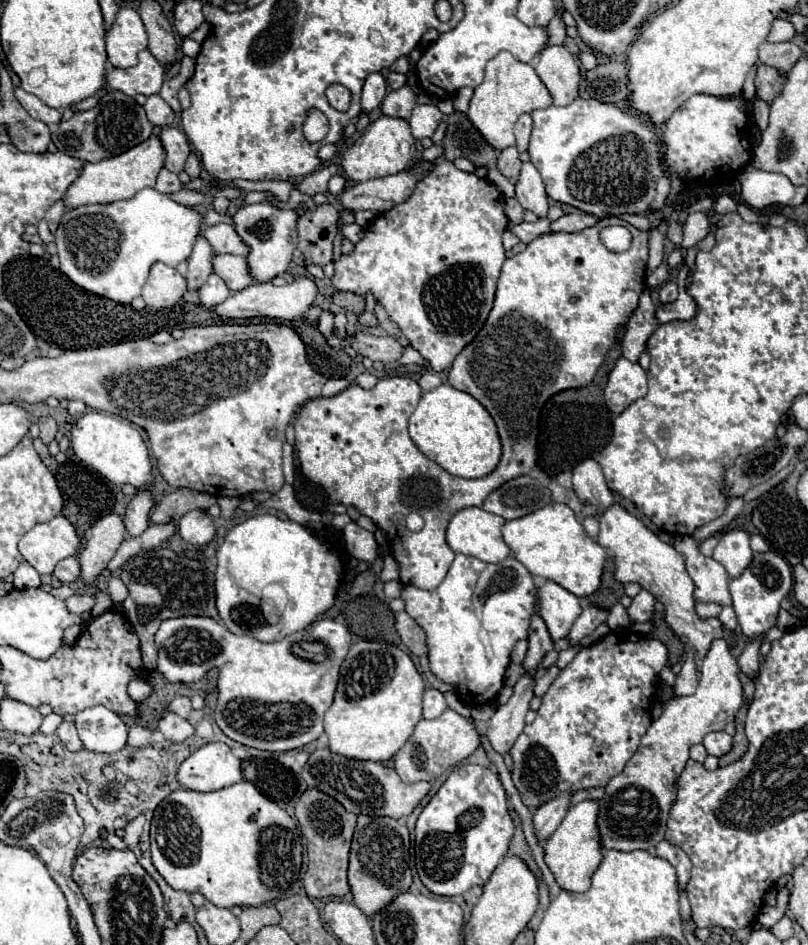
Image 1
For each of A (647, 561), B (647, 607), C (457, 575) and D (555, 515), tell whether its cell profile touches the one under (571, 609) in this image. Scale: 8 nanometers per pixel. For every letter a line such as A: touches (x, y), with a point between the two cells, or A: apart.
A: apart
B: apart
C: touches (536, 599)
D: touches (563, 587)

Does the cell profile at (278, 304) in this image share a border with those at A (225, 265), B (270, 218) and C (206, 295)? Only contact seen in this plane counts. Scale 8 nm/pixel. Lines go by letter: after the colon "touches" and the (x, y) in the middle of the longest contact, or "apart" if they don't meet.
A: touches (243, 288)
B: touches (263, 282)
C: touches (221, 302)

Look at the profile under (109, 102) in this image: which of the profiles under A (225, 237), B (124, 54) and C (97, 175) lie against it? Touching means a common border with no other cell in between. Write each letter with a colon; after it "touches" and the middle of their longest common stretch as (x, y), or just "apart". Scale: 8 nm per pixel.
A: apart
B: apart
C: touches (120, 153)

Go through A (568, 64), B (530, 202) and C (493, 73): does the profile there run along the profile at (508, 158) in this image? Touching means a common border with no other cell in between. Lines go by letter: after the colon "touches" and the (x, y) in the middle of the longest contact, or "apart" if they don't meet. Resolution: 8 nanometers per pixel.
A: apart
B: touches (519, 173)
C: touches (507, 147)

